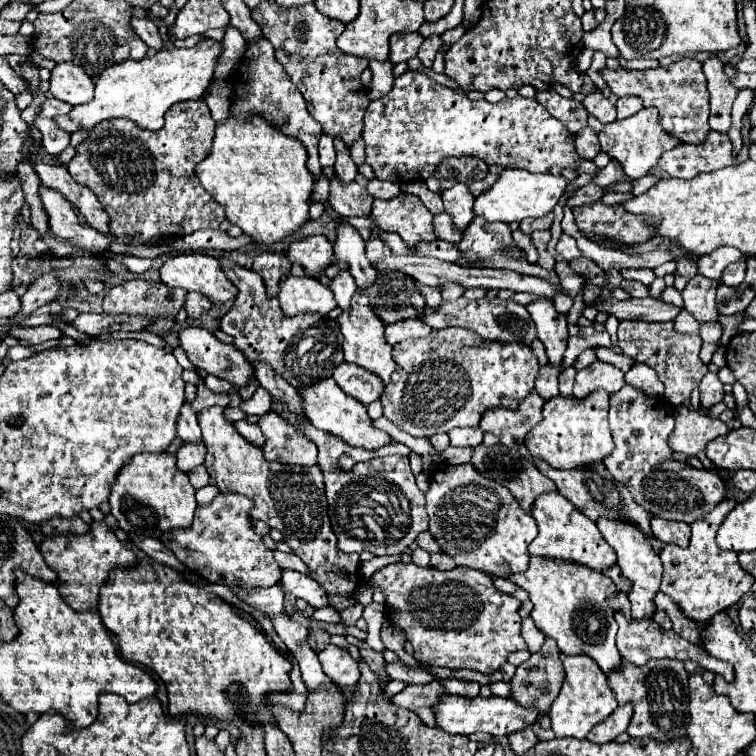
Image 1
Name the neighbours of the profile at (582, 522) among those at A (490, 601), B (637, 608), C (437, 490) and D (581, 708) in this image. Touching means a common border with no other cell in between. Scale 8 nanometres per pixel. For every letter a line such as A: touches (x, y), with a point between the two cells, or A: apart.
A: apart
B: touches (606, 541)
C: touches (535, 536)
D: apart

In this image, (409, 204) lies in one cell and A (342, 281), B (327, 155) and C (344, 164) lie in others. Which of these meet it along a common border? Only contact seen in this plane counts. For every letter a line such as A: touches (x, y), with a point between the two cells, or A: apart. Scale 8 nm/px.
A: apart
B: apart
C: apart

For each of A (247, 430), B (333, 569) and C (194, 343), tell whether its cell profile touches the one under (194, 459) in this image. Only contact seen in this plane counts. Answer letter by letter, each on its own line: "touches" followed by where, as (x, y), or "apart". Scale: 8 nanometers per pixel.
A: apart
B: touches (205, 452)
C: apart

